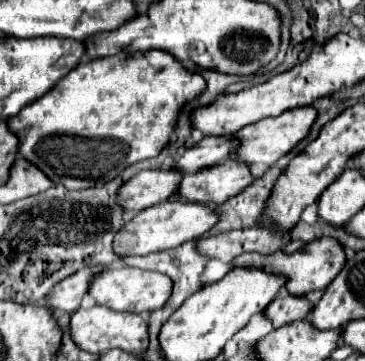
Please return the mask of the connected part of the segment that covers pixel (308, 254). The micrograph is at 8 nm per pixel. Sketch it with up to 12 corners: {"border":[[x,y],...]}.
{"border":[[330,236],[286,256],[244,254],[234,266],[286,274],[290,294],[324,290],[346,264]]}

